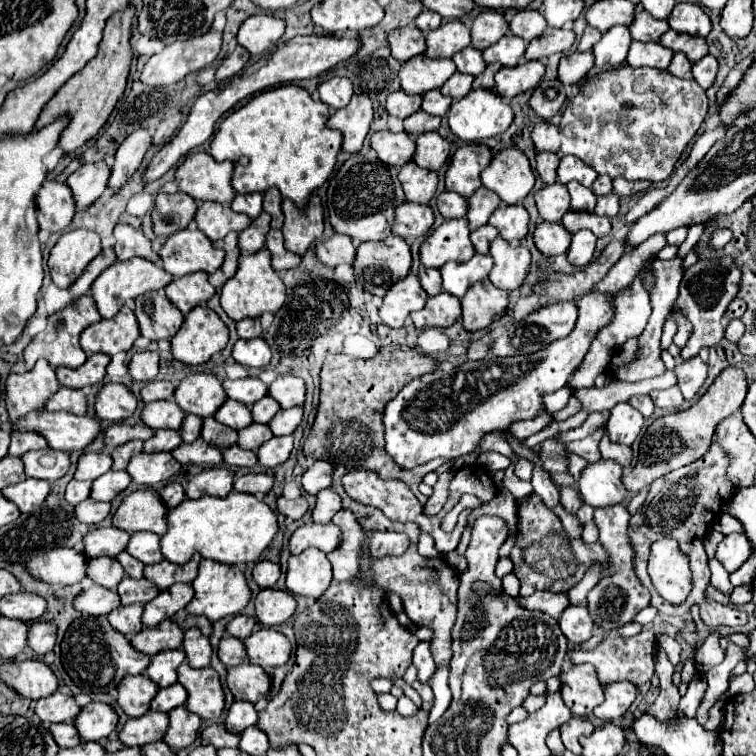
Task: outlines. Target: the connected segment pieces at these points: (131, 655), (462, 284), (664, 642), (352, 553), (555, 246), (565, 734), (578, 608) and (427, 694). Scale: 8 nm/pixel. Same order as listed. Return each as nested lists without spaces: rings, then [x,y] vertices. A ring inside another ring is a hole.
[[[86,615],[72,621],[70,627],[66,629],[60,649],[62,649],[62,667],[66,669],[74,685],[78,685],[88,695],[114,691],[116,685],[128,675],[128,669],[136,669],[136,673],[142,673],[150,663],[150,657],[132,649],[130,641],[122,633],[114,631],[106,617]]]
[[[476,253],[466,263],[444,263],[440,267],[442,287],[444,287],[444,291],[448,291],[456,297],[464,297],[464,293],[468,291],[470,285],[488,277],[490,269],[492,269],[492,257],[482,255],[482,253]]]
[[[662,635],[662,637],[660,637],[660,647],[666,651],[670,663],[676,665],[676,669],[678,669],[678,665],[682,665],[682,661],[680,661],[680,645],[678,645],[678,641],[674,641],[672,637]]]
[[[340,509],[334,519],[332,519],[340,529],[342,529],[342,543],[338,549],[328,553],[328,561],[332,563],[334,569],[334,581],[352,581],[360,575],[360,557],[366,551],[370,559],[378,559],[384,555],[402,555],[409,545],[409,537],[405,533],[384,532],[384,531],[366,531],[362,525],[356,523],[354,513],[348,509]]]
[[[546,221],[534,229],[532,237],[538,251],[546,257],[556,257],[566,253],[572,239],[572,235],[560,223],[546,223]]]
[[[572,717],[568,723],[564,723],[564,725],[560,727],[560,731],[562,731],[562,741],[564,741],[564,745],[566,745],[572,753],[580,755],[580,753],[582,753],[580,737],[588,737],[588,735],[594,731],[594,725],[592,725],[588,719],[584,719],[584,717]]]
[[[568,605],[558,619],[558,625],[560,625],[564,637],[574,645],[580,645],[592,637],[594,625],[592,625],[592,617],[590,617],[588,609],[584,609],[584,605]]]
[[[414,681],[412,683],[412,687],[420,693],[420,697],[422,697],[422,709],[424,711],[430,711],[432,709],[432,705],[434,705],[434,695],[432,695],[432,689],[428,687],[428,685],[422,685],[420,681]]]

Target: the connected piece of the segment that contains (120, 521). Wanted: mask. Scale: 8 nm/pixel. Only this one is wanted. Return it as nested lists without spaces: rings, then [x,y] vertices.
[[[138,489],[124,497],[122,505],[116,509],[112,517],[114,525],[138,525],[148,529],[136,529],[136,527],[118,527],[126,533],[136,531],[150,531],[156,535],[166,533],[166,507],[160,501],[158,493],[154,489]]]

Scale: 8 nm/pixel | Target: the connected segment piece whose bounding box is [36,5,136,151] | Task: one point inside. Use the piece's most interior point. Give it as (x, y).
(89, 96)

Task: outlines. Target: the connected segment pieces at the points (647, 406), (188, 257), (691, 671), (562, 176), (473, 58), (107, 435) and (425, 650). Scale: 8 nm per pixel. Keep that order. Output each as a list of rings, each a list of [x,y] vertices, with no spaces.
[[[640,395],[640,397],[630,397],[630,405],[634,405],[634,409],[638,409],[644,417],[648,413],[654,413],[654,405],[652,405],[652,399],[650,395]]]
[[[184,229],[166,239],[164,247],[160,249],[160,259],[164,263],[164,269],[174,277],[196,271],[212,275],[224,261],[224,249],[214,247],[214,243],[198,229]]]
[[[690,657],[690,659],[686,659],[684,661],[684,665],[682,665],[682,683],[680,683],[680,695],[684,695],[686,693],[686,689],[688,689],[688,683],[692,681],[692,677],[698,673],[698,667],[694,665],[694,659]]]
[[[566,155],[560,159],[560,167],[558,167],[558,181],[560,183],[568,185],[570,181],[578,181],[584,187],[590,187],[596,177],[598,175],[592,169],[588,169],[588,165],[584,165],[578,157]]]
[[[466,47],[462,51],[458,51],[452,61],[456,63],[458,71],[460,73],[468,73],[468,75],[480,75],[484,69],[486,69],[486,63],[482,59],[482,53],[478,49],[472,49],[472,47]]]
[[[112,423],[108,429],[104,429],[104,447],[106,449],[114,449],[122,443],[128,443],[132,439],[140,439],[146,441],[148,437],[152,437],[152,429],[148,429],[144,423],[136,423],[136,425],[126,425],[126,423]]]
[[[420,641],[414,649],[414,659],[412,663],[418,667],[418,679],[422,683],[428,683],[428,679],[434,675],[436,671],[436,663],[432,659],[432,653],[430,653],[430,641]]]

